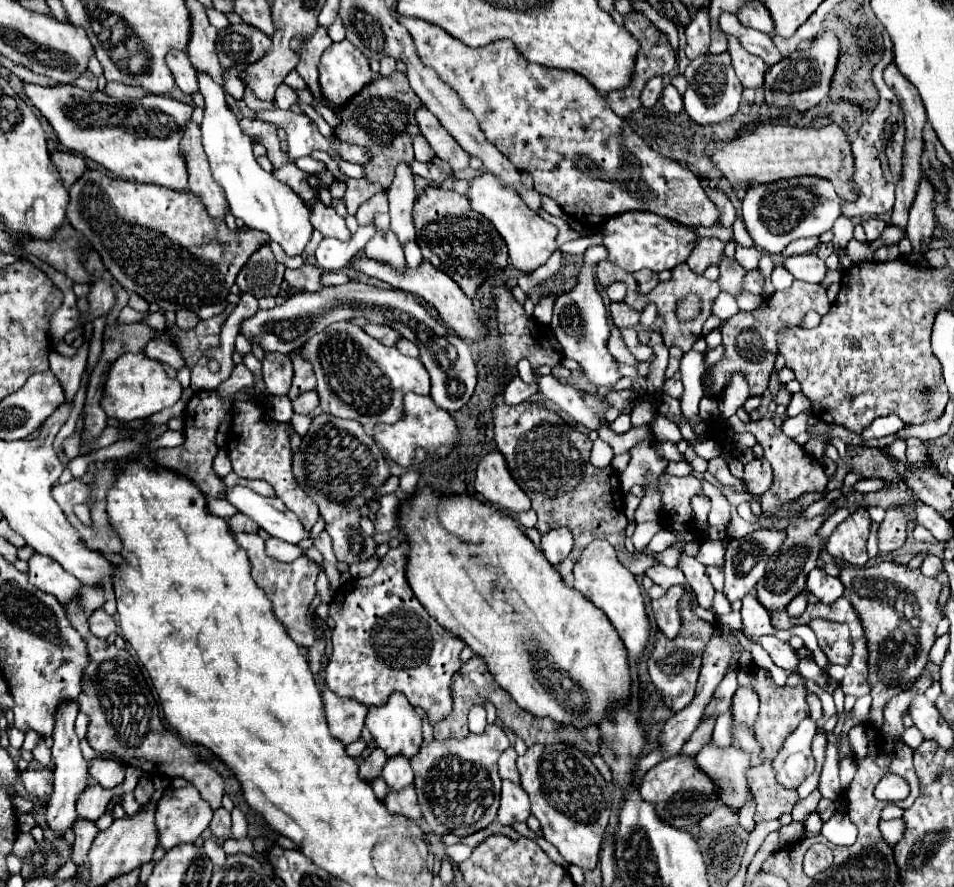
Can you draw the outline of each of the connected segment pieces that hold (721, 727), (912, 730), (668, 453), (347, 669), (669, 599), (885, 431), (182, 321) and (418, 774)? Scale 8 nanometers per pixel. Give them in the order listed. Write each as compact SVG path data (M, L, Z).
M731 709L721 715L715 723L715 729L713 729L713 741L719 745L719 747L729 747L731 745Z
M909 727L909 729L903 731L903 741L905 741L905 745L909 745L911 749L917 749L917 747L923 743L923 735L921 735L921 731L919 731L917 727Z
M657 441L656 447L658 449L659 455L664 457L665 459L669 461L682 461L685 460L684 455L682 455L676 446L676 444L672 442L665 442L665 441Z
M401 543L397 549L389 549L389 553L383 557L383 561L379 563L379 567L375 569L373 575L369 575L369 577L365 577L365 579L349 579L349 581L345 581L345 583L335 591L335 597L333 597L333 601L331 601L331 605L329 605L329 617L333 619L335 627L333 627L333 635L331 635L333 653L331 653L331 661L329 661L329 667L327 667L327 687L329 687L337 697L341 697L341 699L355 699L355 701L359 701L359 703L365 705L365 707L381 707L381 705L387 703L387 699L389 699L391 693L399 691L399 693L403 693L403 695L409 699L409 703L411 703L413 707L419 707L419 709L423 709L423 711L427 713L431 725L437 725L439 721L443 721L443 719L453 711L451 677L453 677L453 675L459 671L459 667L461 667L459 653L461 653L461 649L465 647L465 643L463 643L461 639L453 639L453 635L449 635L449 633L425 611L425 607L419 603L419 599L417 599L415 593L411 591L411 587L409 587L409 583L407 583L407 577L405 577L405 565L407 565L407 561L405 561L405 551L407 551L407 543Z
M671 587L661 599L651 601L651 609L655 613L655 623L669 639L675 637L681 627L677 605L679 605L683 591L685 591L685 587Z
M889 415L889 417L879 417L875 419L875 423L871 423L871 427L867 427L867 431L863 431L865 439L879 439L891 433L897 433L901 429L905 429L907 425L897 417L897 415Z
M179 311L177 313L177 325L181 329L193 329L197 323L199 323L199 317L195 313L191 313L191 311Z
M487 725L481 735L469 733L465 739L447 739L447 741L431 741L423 743L419 755L411 759L411 767L415 771L415 791L419 797L419 807L423 811L425 821L433 829L435 835L459 835L467 837L485 829L489 823L495 821L499 809L499 795L501 795L501 779L497 773L497 759L509 747L509 739L499 725Z

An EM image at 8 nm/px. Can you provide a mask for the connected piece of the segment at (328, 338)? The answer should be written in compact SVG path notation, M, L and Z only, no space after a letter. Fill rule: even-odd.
M343 321L331 325L327 331L315 335L311 341L303 347L303 357L311 361L315 375L317 375L317 393L321 401L327 405L331 415L337 415L339 419L351 419L361 425L393 425L399 419L403 419L403 395L413 391L417 395L429 395L429 373L423 367L419 359L411 359L401 355L395 347L385 347L371 339L367 333L363 333L361 327Z

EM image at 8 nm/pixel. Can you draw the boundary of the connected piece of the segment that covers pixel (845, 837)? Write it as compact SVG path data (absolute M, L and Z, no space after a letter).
M835 813L829 823L823 825L821 831L833 845L853 845L857 839L857 825L845 815L845 813Z

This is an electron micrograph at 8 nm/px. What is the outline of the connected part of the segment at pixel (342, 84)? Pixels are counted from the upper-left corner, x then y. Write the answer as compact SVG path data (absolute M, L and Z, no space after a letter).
M347 39L333 43L331 47L325 49L319 63L319 85L327 107L345 109L345 105L371 83L371 79L373 79L373 73L369 69L367 57L359 53L359 49L355 49Z

